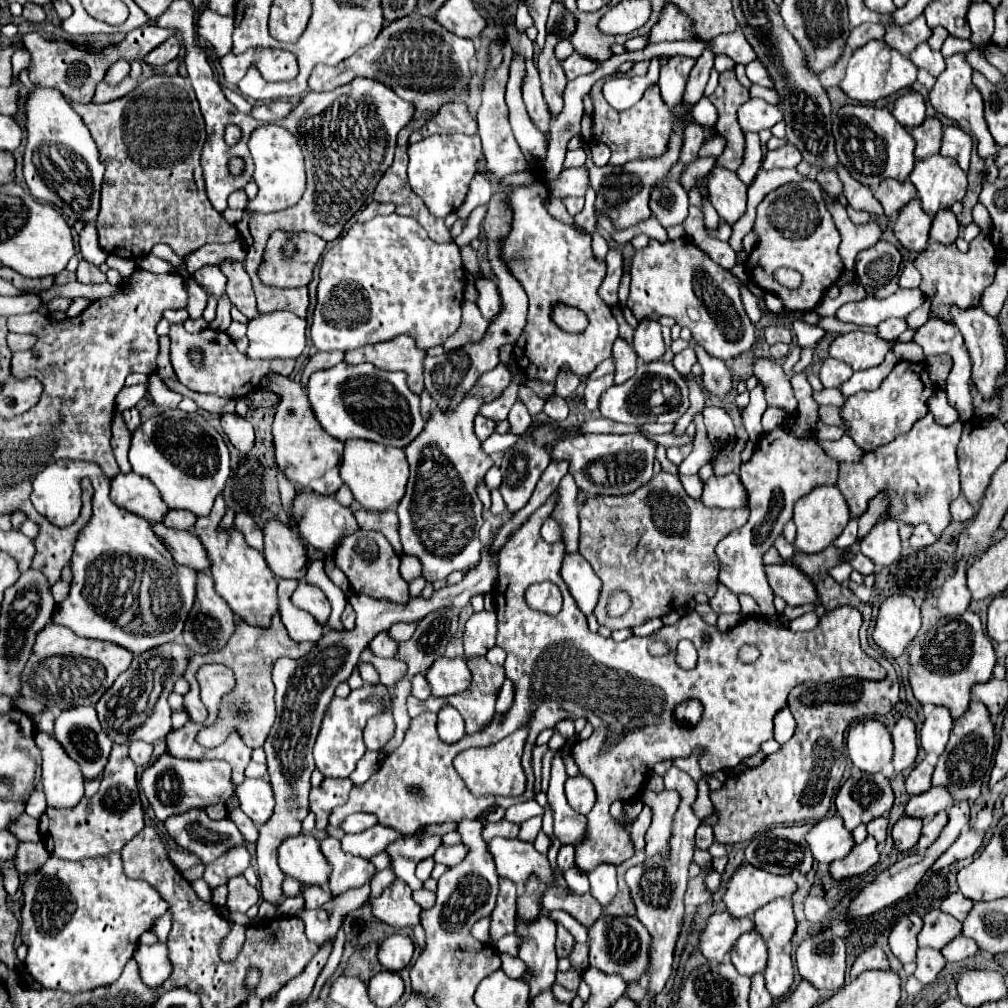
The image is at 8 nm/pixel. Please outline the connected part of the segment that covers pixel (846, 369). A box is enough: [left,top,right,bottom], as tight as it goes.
[818,358,852,388]

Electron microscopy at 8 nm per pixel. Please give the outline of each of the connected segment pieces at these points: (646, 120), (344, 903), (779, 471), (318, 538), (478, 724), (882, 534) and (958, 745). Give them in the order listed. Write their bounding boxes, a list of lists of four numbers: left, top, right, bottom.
[[590,80,680,166],[296,882,370,946],[716,426,838,616],[292,490,358,554],[448,658,506,734],[860,518,900,566],[932,700,994,800]]

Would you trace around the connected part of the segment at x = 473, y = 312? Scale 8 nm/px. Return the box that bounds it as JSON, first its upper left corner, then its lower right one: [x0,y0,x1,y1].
[444,302,488,350]

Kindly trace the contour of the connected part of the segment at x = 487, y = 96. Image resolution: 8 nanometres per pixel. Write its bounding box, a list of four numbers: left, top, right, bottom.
[476,34,528,178]

